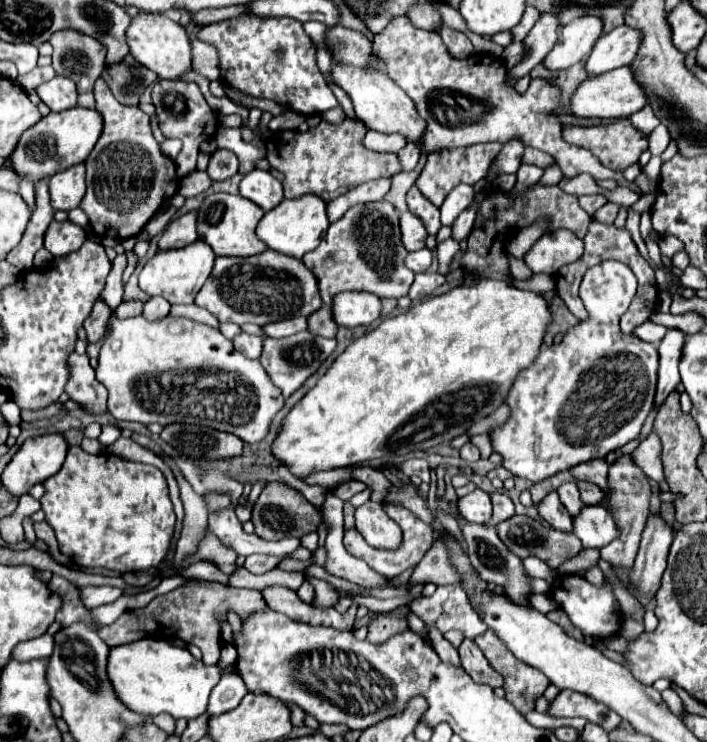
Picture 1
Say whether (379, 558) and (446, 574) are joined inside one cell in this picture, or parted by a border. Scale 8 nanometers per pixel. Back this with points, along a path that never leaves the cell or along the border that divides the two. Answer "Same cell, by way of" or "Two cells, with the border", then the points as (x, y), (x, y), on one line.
Two cells, with the border (415, 568), (425, 557), (426, 551), (428, 551), (438, 536)

